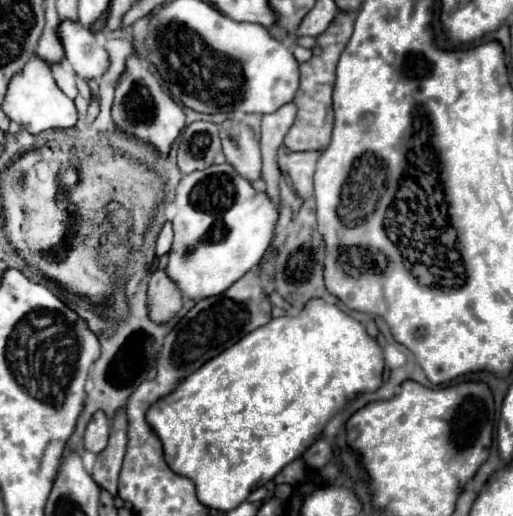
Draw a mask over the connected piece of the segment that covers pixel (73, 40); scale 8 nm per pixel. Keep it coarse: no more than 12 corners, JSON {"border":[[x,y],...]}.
{"border":[[65,20],[65,60],[81,78],[97,80],[109,56],[95,34]]}

